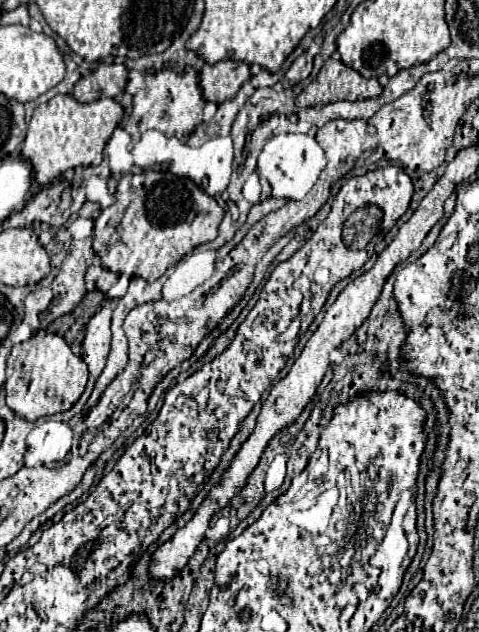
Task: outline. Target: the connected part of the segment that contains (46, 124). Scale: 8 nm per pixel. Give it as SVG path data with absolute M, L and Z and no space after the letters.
M57 94L47 104L37 106L33 112L33 118L29 122L25 142L23 142L23 156L33 164L35 180L45 186L45 184L51 184L55 178L59 178L69 168L101 164L103 162L103 148L109 142L119 120L123 118L123 112L125 112L123 106L113 98L99 98L91 104L81 104L71 94Z

